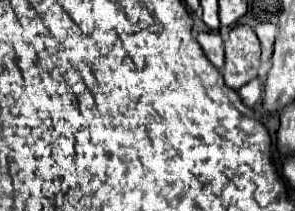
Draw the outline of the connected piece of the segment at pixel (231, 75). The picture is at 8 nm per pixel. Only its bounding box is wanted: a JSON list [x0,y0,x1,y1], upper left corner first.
[225,24,261,90]

